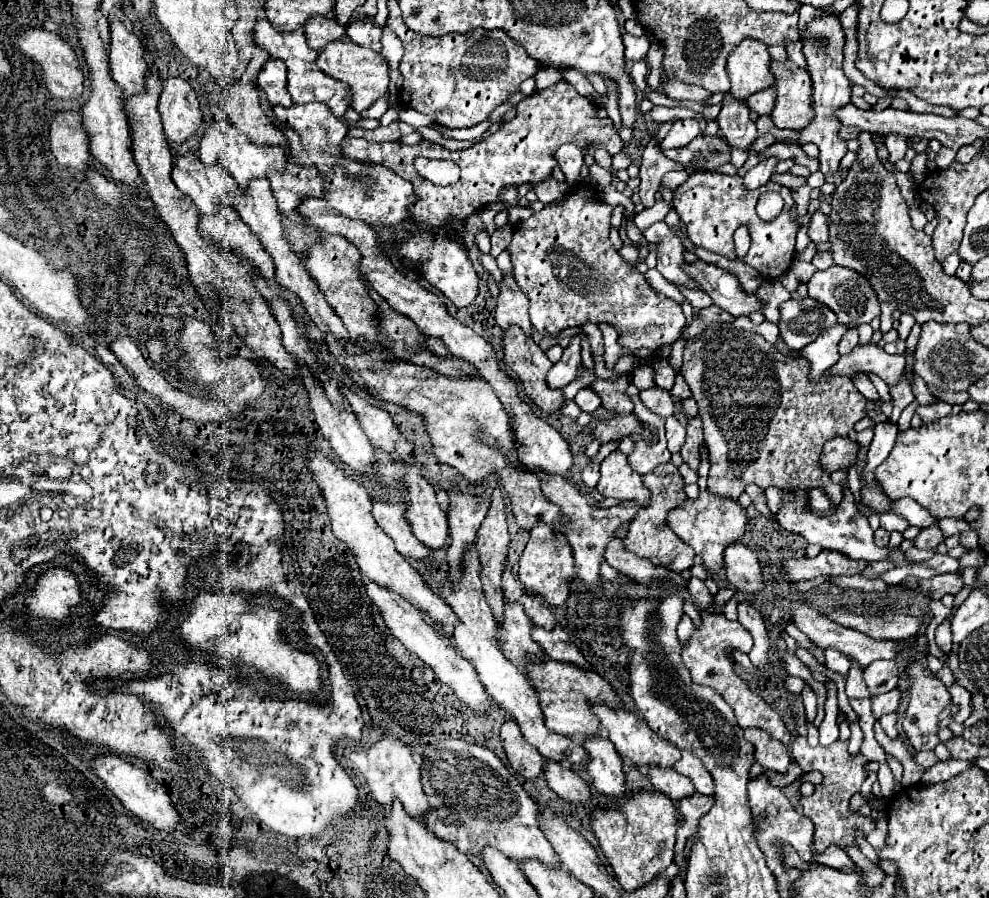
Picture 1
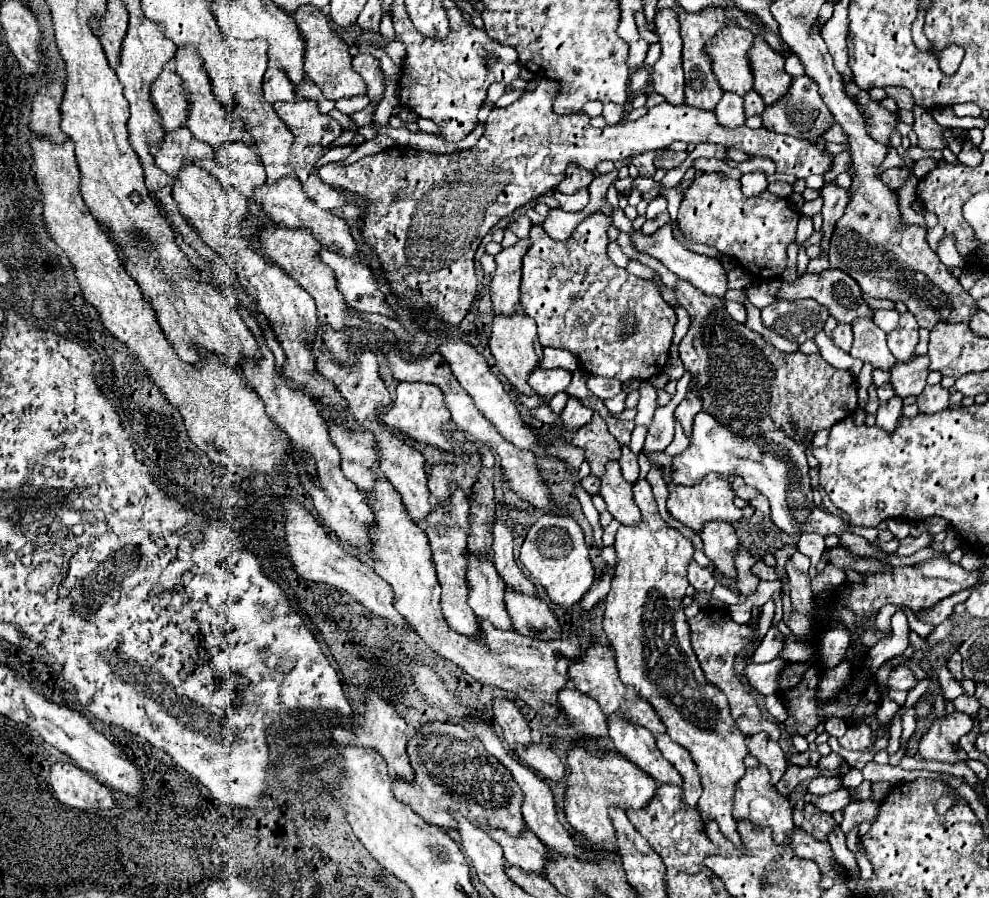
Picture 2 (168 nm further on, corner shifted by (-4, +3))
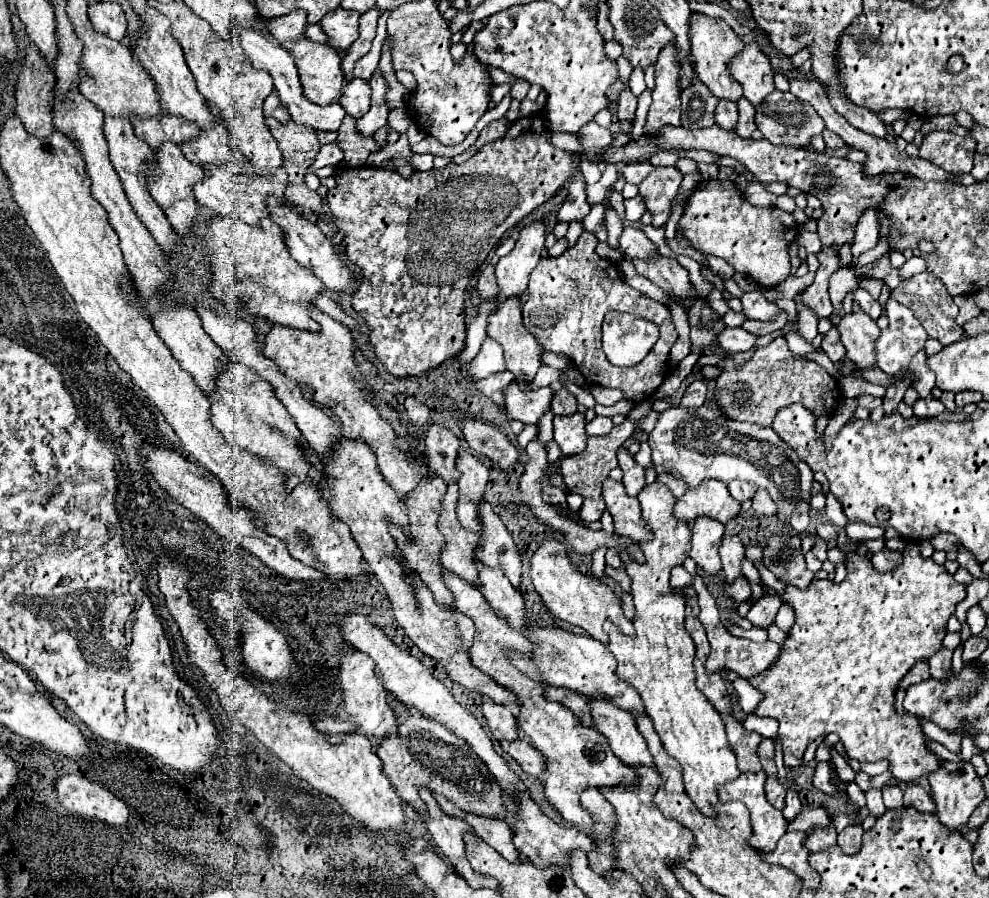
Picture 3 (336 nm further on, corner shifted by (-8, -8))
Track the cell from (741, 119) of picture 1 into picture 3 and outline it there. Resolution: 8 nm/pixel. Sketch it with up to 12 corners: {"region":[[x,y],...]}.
{"region":[[721,100],[715,122],[723,130],[735,130],[737,102]]}

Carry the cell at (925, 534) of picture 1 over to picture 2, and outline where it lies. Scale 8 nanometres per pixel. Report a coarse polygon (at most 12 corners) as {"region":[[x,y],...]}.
{"region":[[931,535],[905,537],[899,541],[897,555],[913,555],[931,545]]}

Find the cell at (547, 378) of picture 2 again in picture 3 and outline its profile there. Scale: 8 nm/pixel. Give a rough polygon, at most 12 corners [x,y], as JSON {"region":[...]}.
{"region":[[511,382],[505,412],[535,424],[551,410],[553,388],[521,390]]}

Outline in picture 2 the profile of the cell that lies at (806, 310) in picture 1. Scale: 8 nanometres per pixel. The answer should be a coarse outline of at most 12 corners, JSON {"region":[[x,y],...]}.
{"region":[[811,299],[761,309],[767,329],[797,343],[823,329],[829,309]]}

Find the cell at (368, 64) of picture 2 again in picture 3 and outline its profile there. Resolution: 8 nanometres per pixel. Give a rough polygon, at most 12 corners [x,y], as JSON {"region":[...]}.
{"region":[[361,78],[343,88],[341,106],[353,118],[367,114],[371,86]]}

